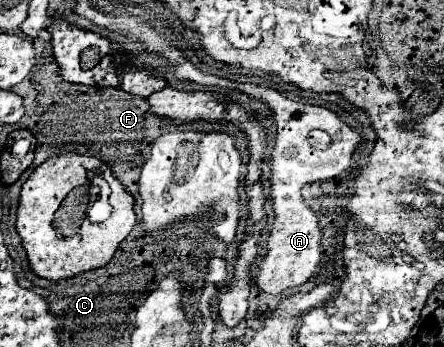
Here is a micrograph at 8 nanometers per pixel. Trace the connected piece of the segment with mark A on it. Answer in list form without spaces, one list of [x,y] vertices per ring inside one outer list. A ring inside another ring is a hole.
[[[151,33],[149,39],[145,35],[139,35],[137,39],[143,39],[147,43],[147,51],[155,51],[155,53],[167,57],[175,65],[177,77],[181,81],[195,81],[199,85],[219,85],[219,87],[227,87],[227,89],[241,89],[243,93],[249,93],[253,99],[263,99],[267,103],[267,107],[273,111],[273,117],[277,121],[277,137],[273,141],[273,153],[269,159],[269,169],[271,169],[269,181],[271,181],[271,199],[273,199],[275,219],[273,219],[273,225],[271,225],[269,237],[267,237],[267,255],[255,271],[255,281],[261,291],[273,293],[273,295],[309,281],[321,263],[323,251],[321,251],[319,215],[313,213],[313,209],[303,203],[301,187],[305,185],[305,181],[331,179],[331,177],[339,177],[341,173],[349,171],[351,163],[353,163],[353,153],[361,145],[361,135],[355,129],[351,129],[347,123],[343,123],[341,117],[327,107],[291,101],[285,95],[281,95],[279,91],[269,89],[263,83],[237,83],[231,79],[203,73],[201,69],[197,69],[197,65],[193,61],[183,57],[183,51],[179,47],[173,47],[173,43],[167,41],[167,37],[163,33],[159,33],[159,35]],[[311,129],[323,129],[323,131],[311,131]],[[307,135],[309,135],[309,143],[315,149],[307,143]]]

